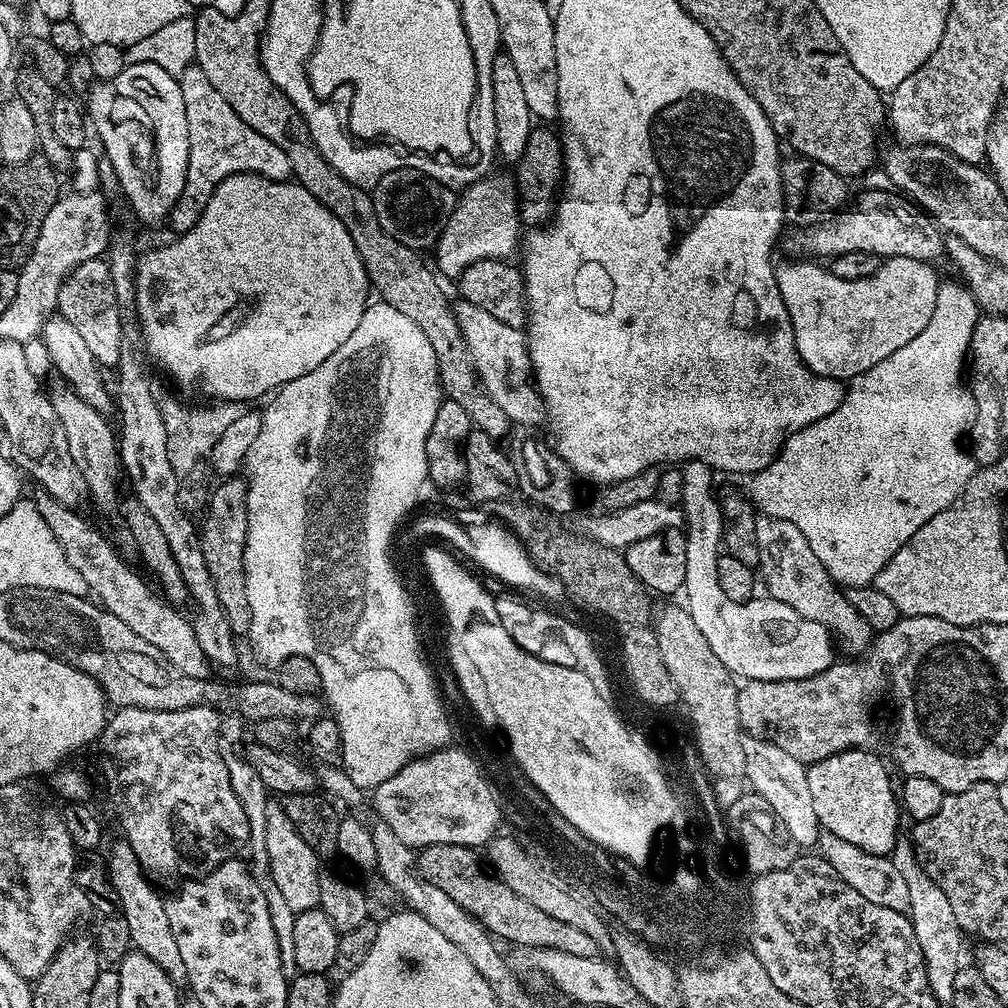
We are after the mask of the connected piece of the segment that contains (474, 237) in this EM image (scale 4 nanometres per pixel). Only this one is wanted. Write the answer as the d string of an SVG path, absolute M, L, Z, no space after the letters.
M489 174L483 180L475 180L463 189L456 201L456 209L446 222L444 233L434 245L435 267L441 273L459 278L465 270L479 260L507 260L517 255L522 244L522 225L516 206L516 185L504 176Z

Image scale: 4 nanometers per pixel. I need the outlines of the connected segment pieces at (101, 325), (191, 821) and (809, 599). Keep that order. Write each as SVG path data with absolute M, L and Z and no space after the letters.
M107 259L87 260L69 274L60 287L58 312L66 318L66 322L71 322L78 329L78 334L86 342L90 354L94 354L97 364L115 366L122 354L124 324Z
M199 704L198 706L190 706L182 710L146 710L145 708L116 708L115 711L107 717L104 730L100 733L98 748L104 751L104 780L108 783L108 792L112 795L112 800L116 803L116 812L120 815L120 828L124 831L123 839L134 850L134 854L142 858L142 863L153 877L156 876L180 876L184 880L195 880L202 876L208 876L220 864L225 864L228 860L235 860L241 854L240 851L247 849L250 844L250 826L246 822L246 810L242 810L242 802L238 802L238 794L234 794L234 790L230 786L230 774L228 773L228 762L225 753L220 753L222 749L221 741L218 739L218 712L217 709L209 708L207 704Z
M763 514L757 515L756 525L760 551L758 572L762 577L763 587L764 584L768 587L767 595L778 602L784 602L804 618L821 623L838 641L841 653L846 654L846 644L850 644L847 655L852 658L859 657L866 627L862 624L868 624L866 618L862 618L862 614L850 604L847 591L832 579L826 566L818 562L818 557L814 550L810 550L810 542L806 542L802 530L798 530L794 522Z

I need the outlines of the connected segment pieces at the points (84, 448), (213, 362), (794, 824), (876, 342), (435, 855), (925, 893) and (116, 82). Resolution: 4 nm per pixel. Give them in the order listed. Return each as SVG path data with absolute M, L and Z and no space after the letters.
M67 386L51 389L50 399L62 426L66 430L66 442L70 445L70 454L74 454L74 462L80 464L80 469L84 475L84 481L88 487L88 496L96 504L112 504L116 500L116 483L122 480L122 465L118 451L117 433L108 426L103 413L91 408L74 389Z
M243 172L226 178L210 194L210 202L206 202L206 210L189 232L181 232L175 237L173 244L164 244L153 252L148 252L136 261L136 311L140 337L148 349L153 361L160 363L160 368L172 380L177 380L184 388L197 388L204 398L222 400L239 400L249 402L259 396L267 397L275 393L283 384L294 382L294 378L302 378L302 374L310 374L314 366L322 366L350 334L354 334L358 322L362 322L362 314L367 310L370 297L368 275L362 266L362 258L354 246L350 234L346 234L346 226L314 198L314 194L306 191L302 185L288 180L271 180L265 176L257 176L254 172Z
M745 735L743 750L746 757L744 776L751 789L762 794L766 802L771 804L775 816L797 847L813 849L819 843L822 829L810 793L807 767L786 754L781 747L774 746L768 740L759 740L756 736Z
M889 256L881 259L878 270L874 270L874 274L870 274L870 278L858 278L857 280L847 280L846 278L838 278L827 267L824 268L820 262L800 262L804 264L784 264L776 268L776 281L778 282L778 290L782 294L782 298L786 302L786 310L790 314L790 322L794 330L794 342L798 354L802 358L805 366L811 370L815 376L825 376L826 378L834 378L835 380L843 380L851 382L857 376L862 375L866 370L870 370L874 366L878 366L878 362L882 362L882 358L890 358L890 354L894 354L894 350L902 350L902 346L906 346L906 342L918 338L918 334L922 334L922 330L926 330L926 322L930 322L930 318L934 314L934 302L938 302L938 290L940 289L941 277L936 277L936 272L931 263L927 260L919 260L918 258L906 258L905 256Z
M435 844L416 852L422 878L438 886L447 897L476 917L497 941L509 940L512 944L522 944L525 949L553 948L566 954L578 954L578 958L597 955L598 949L590 934L582 934L582 930L566 926L566 922L558 922L558 918L550 918L550 914L538 910L538 906L530 906L526 898L510 890L499 876L488 870L483 872L476 856L479 855L473 849L453 844Z
M897 843L890 853L890 859L894 862L894 866L898 866L898 870L910 886L910 919L918 944L922 946L922 958L926 962L926 978L930 990L941 1005L951 1005L954 974L958 974L958 970L962 967L960 960L962 933L958 926L958 918L954 918L950 898L946 898L944 891L932 879L929 869L922 863L921 857L911 843Z
M130 65L122 70L122 74L118 74L118 78L93 83L87 89L87 96L87 119L94 129L95 139L97 136L104 143L103 155L114 166L114 174L118 174L120 192L128 195L128 204L136 211L138 219L145 220L148 224L156 224L159 220L167 221L182 194L190 154L186 109L179 79L156 65Z

